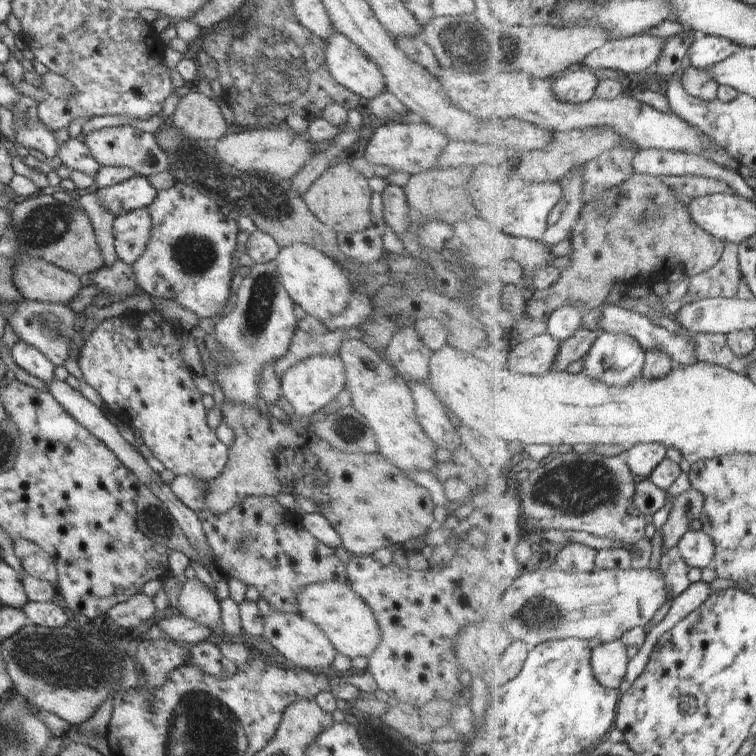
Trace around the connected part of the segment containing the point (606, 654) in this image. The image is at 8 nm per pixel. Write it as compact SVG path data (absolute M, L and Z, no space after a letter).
M623 640L614 643L600 643L592 652L592 664L596 678L613 690L621 691L632 659L628 658L628 648Z

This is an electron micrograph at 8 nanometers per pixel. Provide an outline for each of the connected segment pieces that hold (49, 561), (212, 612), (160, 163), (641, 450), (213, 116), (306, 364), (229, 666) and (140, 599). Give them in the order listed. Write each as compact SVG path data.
M22 537L13 542L13 549L26 573L56 585L57 568L54 559L45 550Z
M197 578L183 581L175 613L214 630L221 620L221 606L215 594Z
M130 125L94 129L85 136L83 142L102 167L129 168L135 170L140 177L170 171L167 154L158 146L154 134L142 132Z
M640 443L629 448L625 458L635 475L651 478L656 468L668 459L668 446L659 443Z
M188 88L182 94L169 123L185 137L217 142L232 130L214 99Z
M318 355L298 361L280 377L281 394L295 410L298 422L307 422L322 412L345 387L345 368L339 355Z
M203 641L187 649L189 650L189 660L185 664L187 666L201 668L205 673L219 677L233 675L238 670L214 643Z
M140 592L126 602L115 604L106 616L122 628L144 629L151 624L156 608L152 598Z

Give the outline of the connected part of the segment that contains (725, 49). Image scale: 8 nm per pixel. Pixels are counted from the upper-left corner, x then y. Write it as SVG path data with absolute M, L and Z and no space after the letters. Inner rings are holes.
M708 34L704 38L694 41L687 61L698 69L712 69L716 64L734 56L741 49L743 47L740 44L736 44L728 38Z

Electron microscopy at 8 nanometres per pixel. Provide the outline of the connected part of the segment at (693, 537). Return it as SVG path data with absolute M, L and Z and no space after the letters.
M703 529L698 532L690 530L682 538L678 548L690 567L698 569L713 567L717 556L717 544Z

